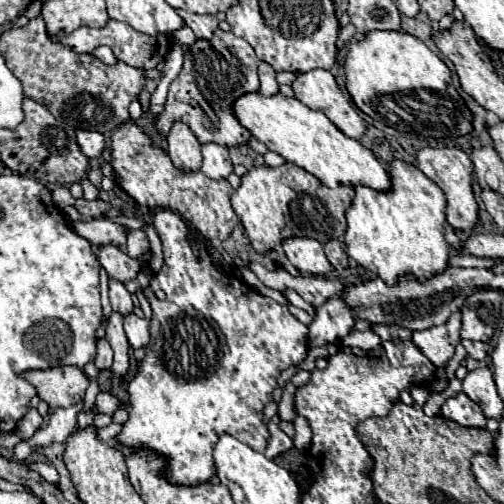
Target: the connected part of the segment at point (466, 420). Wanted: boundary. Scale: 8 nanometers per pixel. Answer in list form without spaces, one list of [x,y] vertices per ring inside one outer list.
[[[458,393],[446,399],[442,405],[442,415],[464,427],[486,427],[482,407],[476,401],[472,401],[466,393]]]

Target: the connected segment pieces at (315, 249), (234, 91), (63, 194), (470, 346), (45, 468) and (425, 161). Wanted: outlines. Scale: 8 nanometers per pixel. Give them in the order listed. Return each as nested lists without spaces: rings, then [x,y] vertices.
[[[310,237],[284,239],[282,247],[288,261],[302,271],[302,275],[328,275],[332,271],[322,245]]]
[[[198,39],[188,51],[184,53],[184,67],[180,75],[170,83],[168,99],[164,105],[164,113],[158,119],[160,131],[166,135],[168,129],[172,127],[174,121],[184,121],[190,125],[194,135],[198,137],[200,143],[220,143],[226,147],[232,145],[242,145],[250,139],[250,133],[234,121],[230,113],[230,101],[238,97],[238,93],[248,93],[258,89],[258,59],[252,49],[252,63],[248,65],[246,61],[238,61],[238,57],[232,57],[226,53],[222,57],[206,39]]]
[[[56,187],[54,191],[52,191],[52,199],[54,199],[54,203],[60,207],[60,209],[64,209],[64,207],[70,207],[70,205],[74,205],[74,197],[72,197],[72,193],[70,193],[70,189],[68,187]]]
[[[464,339],[462,345],[466,347],[468,355],[470,355],[472,359],[478,359],[478,361],[482,361],[482,359],[486,357],[486,353],[488,353],[488,345],[482,343],[482,341],[466,341],[466,339]]]
[[[30,463],[30,467],[32,467],[34,471],[38,471],[46,481],[50,481],[50,483],[58,485],[60,475],[58,475],[58,471],[56,471],[52,465],[48,465],[48,463]]]
[[[424,147],[418,151],[416,167],[430,177],[446,195],[446,221],[460,231],[470,231],[476,225],[478,219],[478,205],[472,193],[472,175],[474,165],[466,151],[460,147]]]

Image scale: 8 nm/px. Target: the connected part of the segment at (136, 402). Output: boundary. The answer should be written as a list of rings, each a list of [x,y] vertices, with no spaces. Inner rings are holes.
[[[160,209],[154,213],[152,225],[162,241],[164,265],[152,275],[150,285],[144,289],[144,295],[152,307],[152,339],[146,347],[146,357],[140,363],[138,375],[128,385],[130,419],[124,423],[118,441],[124,447],[124,455],[138,447],[148,447],[168,457],[170,463],[166,475],[172,483],[198,485],[216,473],[212,449],[222,433],[228,433],[242,443],[248,443],[248,447],[264,453],[268,429],[262,423],[262,409],[272,401],[278,375],[306,359],[308,327],[292,317],[284,305],[250,289],[236,275],[224,275],[212,263],[202,241],[196,239],[194,231],[178,213]],[[196,245],[200,245],[198,255],[194,255]],[[156,289],[166,293],[166,301],[158,301],[154,297]]]

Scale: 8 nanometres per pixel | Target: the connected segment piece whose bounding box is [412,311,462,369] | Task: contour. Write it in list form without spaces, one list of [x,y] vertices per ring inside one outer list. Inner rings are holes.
[[[456,311],[446,323],[412,333],[412,341],[418,349],[422,349],[422,353],[426,353],[426,357],[440,369],[448,365],[454,357],[456,345],[460,343],[460,319],[460,311]]]

